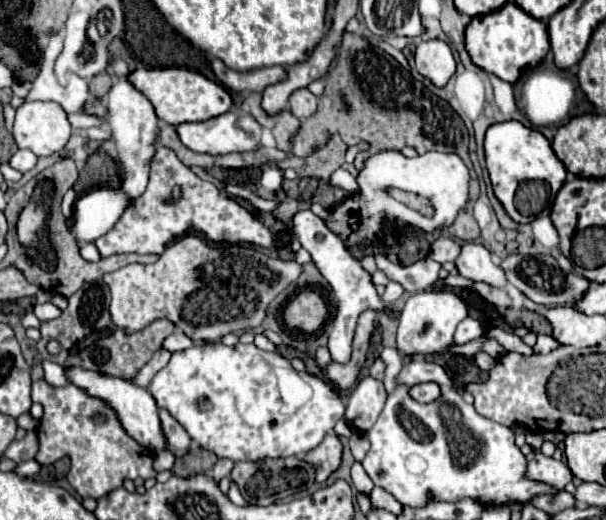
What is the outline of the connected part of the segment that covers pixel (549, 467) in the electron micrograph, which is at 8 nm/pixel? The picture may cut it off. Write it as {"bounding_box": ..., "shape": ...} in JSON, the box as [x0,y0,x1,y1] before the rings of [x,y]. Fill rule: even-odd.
{"bounding_box":[528,453,574,489],"shape":[[[542,453],[532,455],[532,459],[528,461],[528,477],[550,483],[556,489],[564,489],[574,479],[574,475],[566,463],[556,461],[552,457],[544,457]]]}

